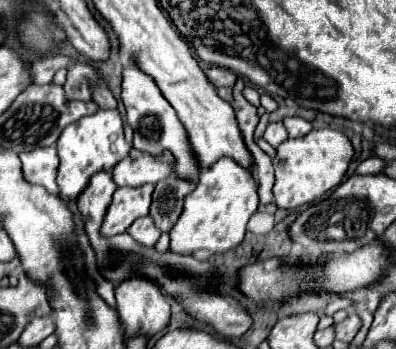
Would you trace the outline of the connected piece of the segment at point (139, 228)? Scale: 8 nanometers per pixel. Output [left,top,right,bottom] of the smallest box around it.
[127,215,161,247]

